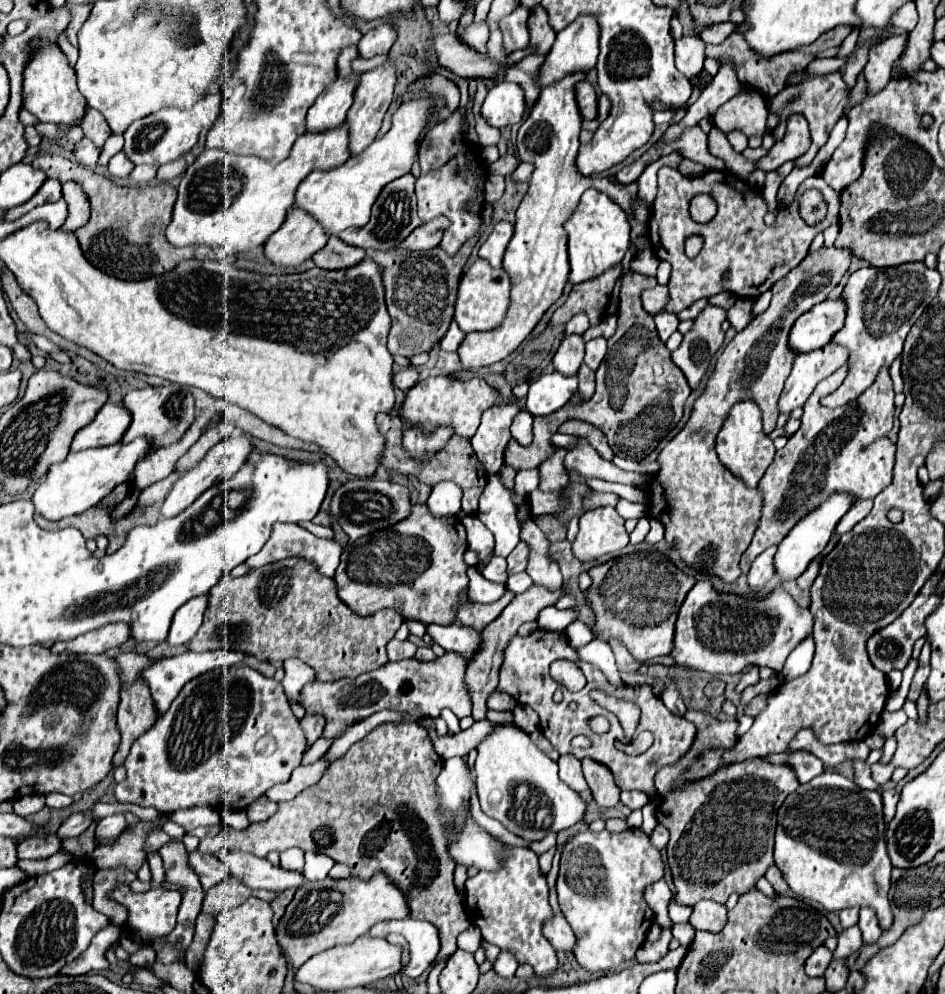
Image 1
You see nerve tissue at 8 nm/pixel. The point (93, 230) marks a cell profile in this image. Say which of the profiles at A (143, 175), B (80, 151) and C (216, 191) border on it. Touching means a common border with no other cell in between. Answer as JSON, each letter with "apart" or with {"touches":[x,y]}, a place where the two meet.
{"A":{"touches":[141,185]},"B":{"touches":[81,164]},"C":{"touches":[169,221]}}

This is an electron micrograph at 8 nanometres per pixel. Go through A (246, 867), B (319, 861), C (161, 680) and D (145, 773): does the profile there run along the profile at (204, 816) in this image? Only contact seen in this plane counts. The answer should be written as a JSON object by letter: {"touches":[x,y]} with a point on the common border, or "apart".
{"A":"apart","B":"apart","C":"apart","D":{"touches":[194,806]}}

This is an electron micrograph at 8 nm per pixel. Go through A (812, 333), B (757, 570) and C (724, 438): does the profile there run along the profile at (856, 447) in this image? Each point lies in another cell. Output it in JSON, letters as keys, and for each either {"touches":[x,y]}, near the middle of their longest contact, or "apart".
{"A":"apart","B":{"touches":[757,556]},"C":{"touches":[766,469]}}

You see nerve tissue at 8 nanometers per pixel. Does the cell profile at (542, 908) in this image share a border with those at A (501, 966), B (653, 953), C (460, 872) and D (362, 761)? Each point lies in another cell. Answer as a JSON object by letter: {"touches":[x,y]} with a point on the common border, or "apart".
{"A":{"touches":[512,955]},"B":"apart","C":{"touches":[465,887]},"D":{"touches":[468,910]}}

